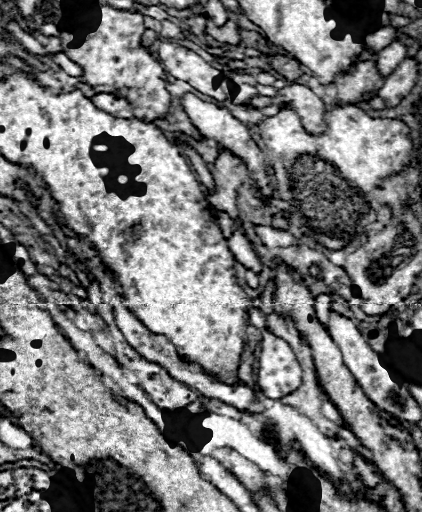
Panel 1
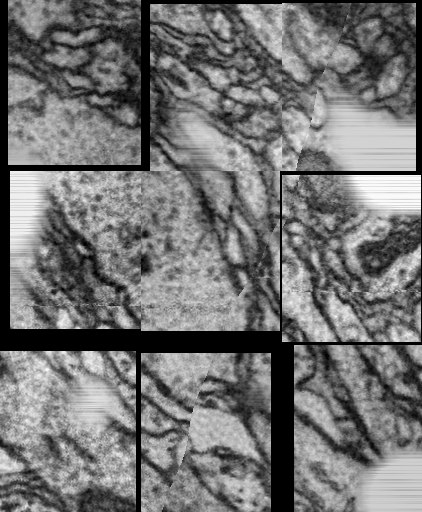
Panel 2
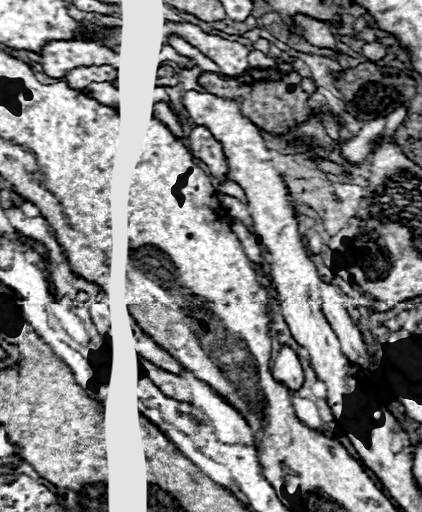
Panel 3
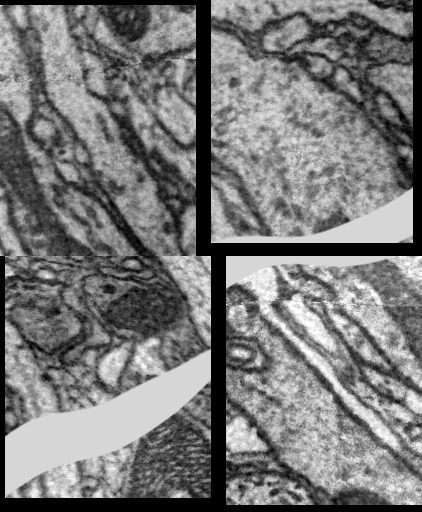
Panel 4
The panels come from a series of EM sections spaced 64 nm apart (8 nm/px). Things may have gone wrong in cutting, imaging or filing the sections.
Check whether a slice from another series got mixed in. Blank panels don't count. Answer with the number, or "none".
none

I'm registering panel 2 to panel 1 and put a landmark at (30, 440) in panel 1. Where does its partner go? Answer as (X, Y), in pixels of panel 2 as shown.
(20, 465)

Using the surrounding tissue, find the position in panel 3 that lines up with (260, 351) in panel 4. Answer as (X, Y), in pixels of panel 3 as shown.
(22, 355)

